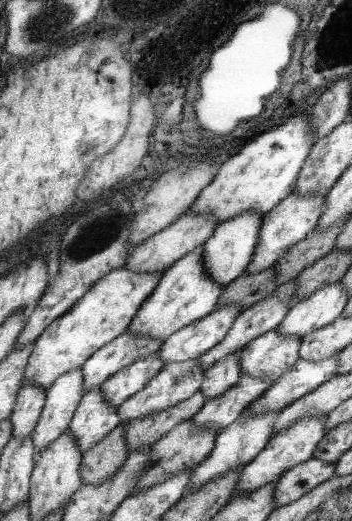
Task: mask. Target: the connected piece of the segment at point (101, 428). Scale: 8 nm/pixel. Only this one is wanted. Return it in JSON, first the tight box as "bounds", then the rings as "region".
{"bounds":[69,385,121,457],"region":[[[100,385],[86,389],[69,425],[69,432],[74,434],[82,457],[121,423],[117,409],[104,401]]]}

